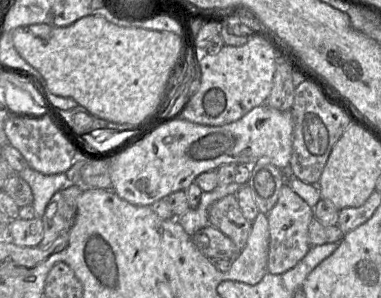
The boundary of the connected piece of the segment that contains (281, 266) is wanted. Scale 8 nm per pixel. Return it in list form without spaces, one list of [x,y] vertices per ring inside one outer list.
[[[283,185],[274,207],[265,214],[269,223],[269,251],[267,271],[283,274],[292,269],[310,250],[308,228],[314,219],[311,208],[289,185]]]

